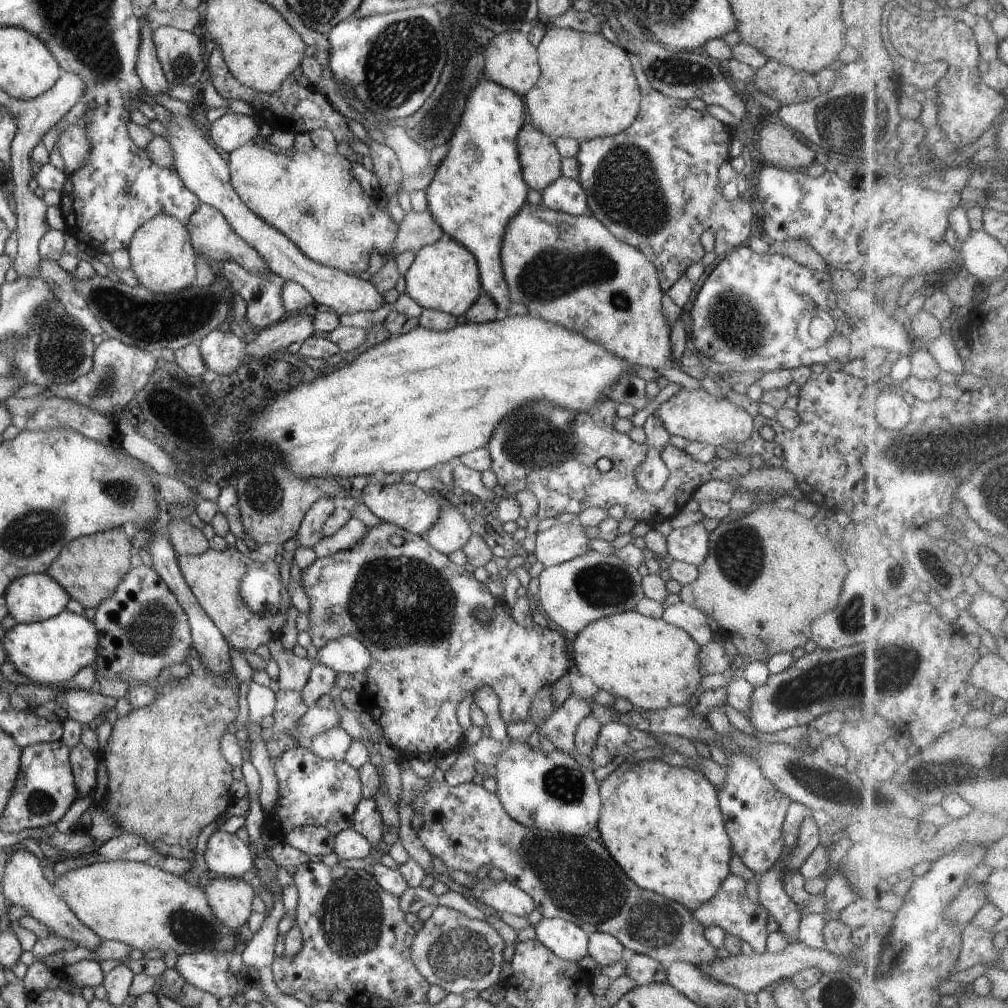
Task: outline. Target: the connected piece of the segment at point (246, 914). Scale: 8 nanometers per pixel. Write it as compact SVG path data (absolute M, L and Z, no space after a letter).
M214 878L202 887L218 922L239 932L253 914L254 890L248 878Z

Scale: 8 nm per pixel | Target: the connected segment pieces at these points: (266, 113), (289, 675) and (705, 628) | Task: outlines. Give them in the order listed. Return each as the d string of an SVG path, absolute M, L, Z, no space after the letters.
M208 62L206 76L212 77L214 88L223 99L240 100L249 104L253 112L265 121L264 125L269 131L288 130L297 135L306 132L311 133L317 129L327 129L336 137L339 155L346 157L346 154L353 153L350 142L355 136L348 128L346 118L334 110L325 94L320 94L311 85L300 86L298 79L293 75L289 75L276 92L264 94L259 94L256 90L243 86L238 80L235 80L226 67L226 62Z
M280 639L270 640L266 646L280 668L278 678L280 689L286 688L286 690L301 692L308 683L315 663L310 659L296 657L292 651L284 648Z
M680 601L674 606L666 607L661 620L682 628L698 646L702 647L714 638L707 617L702 610Z

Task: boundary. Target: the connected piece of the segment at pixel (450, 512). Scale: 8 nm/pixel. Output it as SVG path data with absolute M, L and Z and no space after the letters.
M442 500L442 512L436 524L422 536L434 550L447 557L462 550L474 532L464 514L450 502Z

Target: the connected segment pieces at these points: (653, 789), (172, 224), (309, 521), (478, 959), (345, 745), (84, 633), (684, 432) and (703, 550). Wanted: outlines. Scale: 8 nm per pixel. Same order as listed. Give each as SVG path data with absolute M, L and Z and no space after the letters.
M657 759L630 765L622 763L607 777L599 786L602 802L597 823L599 840L625 876L641 890L664 896L692 913L698 906L704 906L704 902L710 902L731 873L730 861L733 857L715 786L700 770L670 766Z
M156 214L134 232L127 250L138 284L152 293L168 296L196 283L196 252L190 242L188 226L168 214Z
M320 498L318 502L310 506L295 535L299 547L314 549L314 546L319 545L323 538L322 526L330 514L334 513L337 503L335 498Z
M437 906L432 916L424 922L424 926L415 932L411 956L414 966L430 986L436 985L448 994L460 995L468 990L477 990L482 993L499 983L500 971L504 962L504 949L504 940L500 938L496 928L488 924L486 920L474 920L458 910L447 906Z
M341 727L330 728L328 732L314 737L308 748L316 757L343 761L352 742L353 739L346 730Z
M62 610L60 614L29 624L18 623L2 636L8 662L16 668L18 674L28 680L42 684L60 684L71 680L82 668L95 666L98 656L100 634L94 626L90 614L76 614Z
M681 389L656 408L654 416L660 418L670 435L678 435L687 441L723 447L733 442L737 446L752 438L754 420L745 409L732 404L727 398L716 398L706 390Z
M698 523L673 530L666 542L668 555L673 561L698 567L708 556L710 534Z

